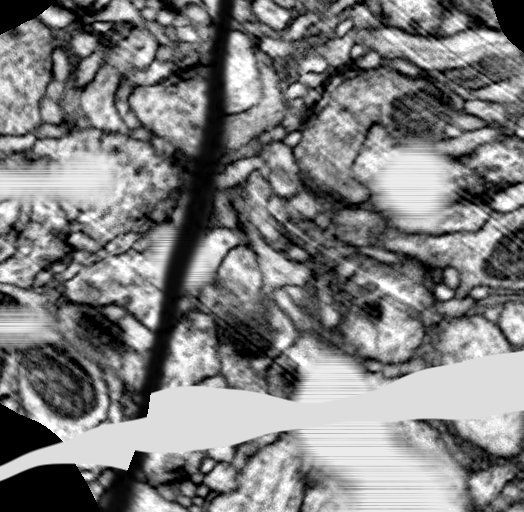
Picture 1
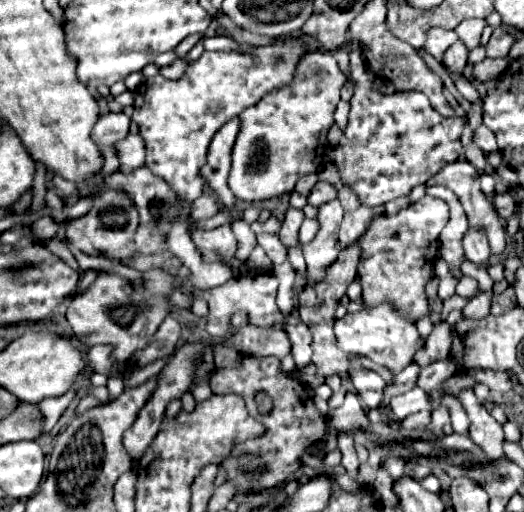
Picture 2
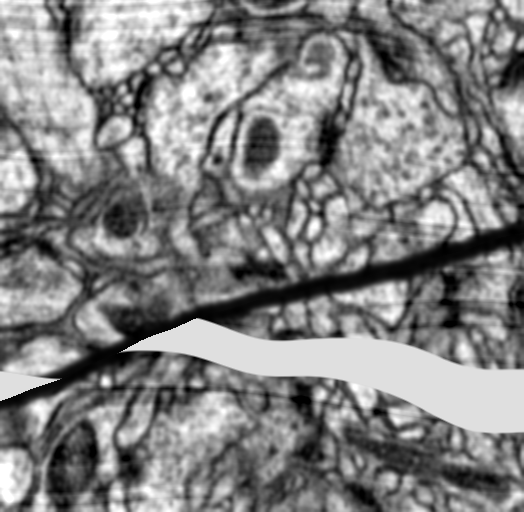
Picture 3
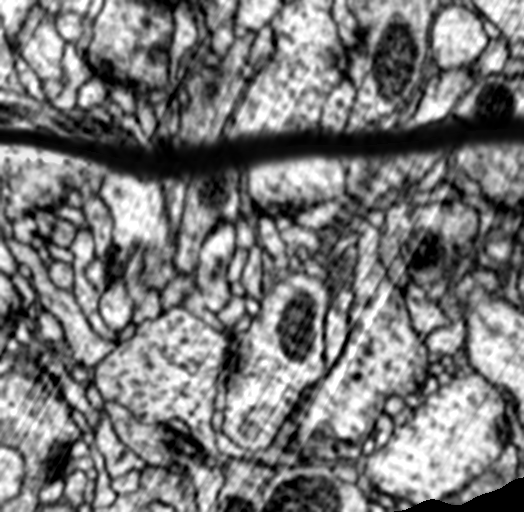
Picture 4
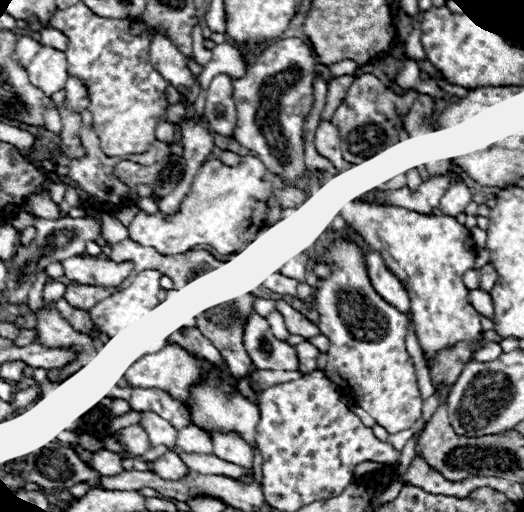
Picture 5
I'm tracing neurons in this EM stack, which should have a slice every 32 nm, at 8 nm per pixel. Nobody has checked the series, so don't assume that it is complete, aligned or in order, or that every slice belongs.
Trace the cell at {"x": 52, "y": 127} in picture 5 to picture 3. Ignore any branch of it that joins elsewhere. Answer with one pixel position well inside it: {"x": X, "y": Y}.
{"x": 243, "y": 504}

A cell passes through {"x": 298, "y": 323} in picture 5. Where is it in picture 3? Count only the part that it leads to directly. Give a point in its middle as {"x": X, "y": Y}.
{"x": 300, "y": 212}

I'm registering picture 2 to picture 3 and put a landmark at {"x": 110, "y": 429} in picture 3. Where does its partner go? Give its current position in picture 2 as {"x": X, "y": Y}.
{"x": 118, "y": 429}

